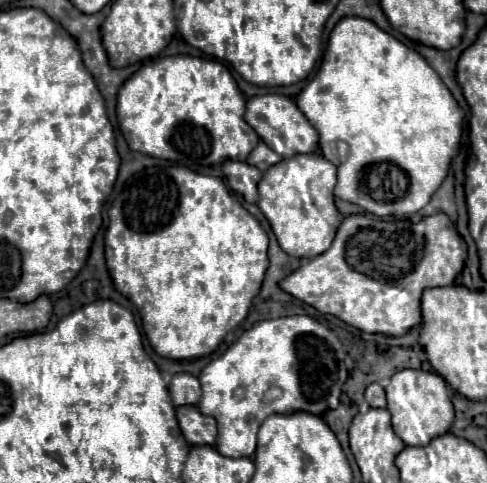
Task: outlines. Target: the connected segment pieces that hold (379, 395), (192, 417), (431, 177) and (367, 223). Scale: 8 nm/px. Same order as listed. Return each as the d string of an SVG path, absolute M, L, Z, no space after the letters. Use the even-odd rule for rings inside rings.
M370 384L366 388L366 402L372 408L386 408L386 394L384 394L382 384Z
M180 406L176 408L176 418L188 444L192 446L216 444L216 420L212 416L200 414L196 406Z
M350 16L350 18L342 18L334 26L334 30L332 30L332 34L328 38L328 48L324 52L324 60L320 64L320 70L308 82L308 86L298 94L296 104L302 110L302 114L308 118L308 122L312 122L312 126L316 126L316 130L318 130L322 156L328 162L332 162L336 166L336 170L338 170L338 182L336 182L336 188L334 188L334 196L338 200L352 202L352 204L356 204L356 206L360 206L366 212L376 214L376 216L402 216L402 214L416 214L418 210L422 210L430 202L432 194L444 182L452 158L460 152L464 110L458 106L458 102L454 100L454 96L450 94L450 90L444 86L444 82L440 80L440 76L430 68L430 64L416 50L404 46L400 40L396 40L388 32L380 30L372 20L366 20L366 18Z
M348 216L342 220L338 234L332 242L332 246L308 260L304 266L300 266L296 272L286 276L280 286L294 298L314 306L316 310L324 314L332 314L344 322L348 322L354 328L360 328L370 334L386 334L386 336L404 336L410 328L418 326L422 322L420 314L420 298L424 288L436 288L436 286L450 286L456 276L464 268L464 258L460 250L462 238L454 230L454 226L448 228L428 228L428 224L412 224L410 220L374 220L368 216Z

